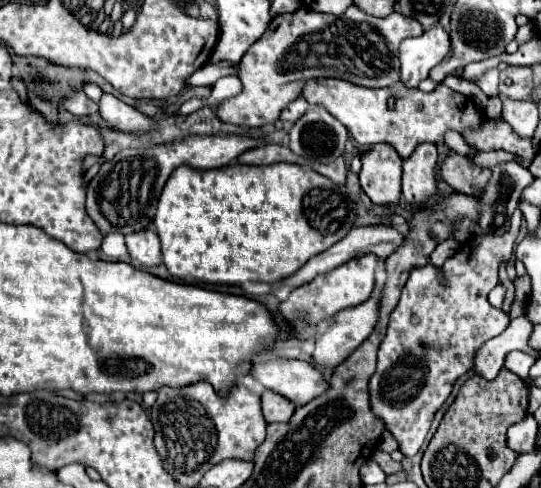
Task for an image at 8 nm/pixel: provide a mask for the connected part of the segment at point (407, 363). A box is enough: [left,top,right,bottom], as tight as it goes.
[368,208,522,456]

